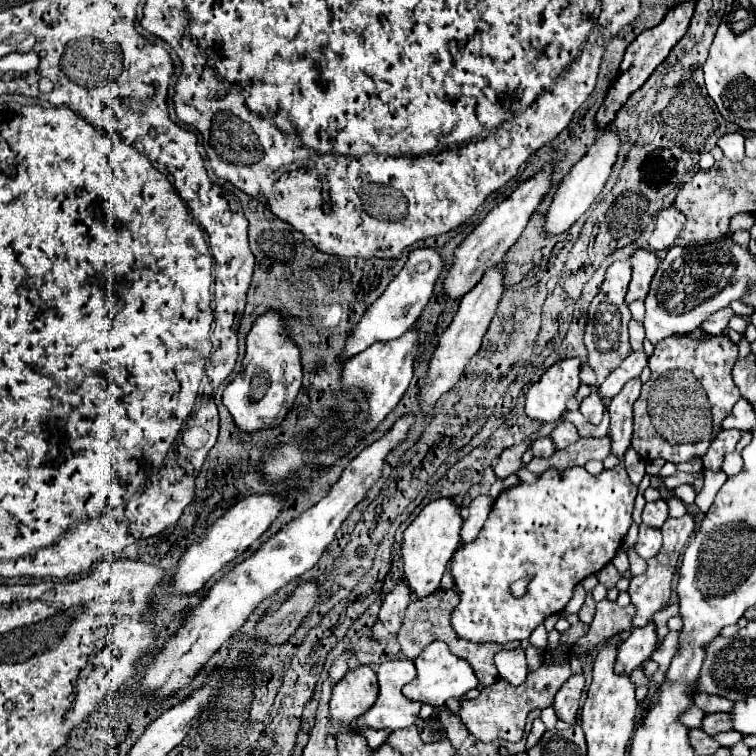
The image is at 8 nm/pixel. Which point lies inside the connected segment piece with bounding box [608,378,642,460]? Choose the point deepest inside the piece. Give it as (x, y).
(620, 408)

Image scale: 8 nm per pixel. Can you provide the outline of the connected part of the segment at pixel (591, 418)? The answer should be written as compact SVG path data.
M592 392L588 398L584 398L578 410L582 412L582 416L584 416L588 422L600 424L602 416L604 416L604 404L602 404L598 392Z

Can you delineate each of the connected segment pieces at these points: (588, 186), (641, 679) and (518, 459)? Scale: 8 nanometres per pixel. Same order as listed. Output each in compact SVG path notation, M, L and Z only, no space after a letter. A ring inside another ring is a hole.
M602 132L602 136L590 146L590 152L578 162L572 166L572 170L568 172L568 176L560 182L560 186L556 188L554 196L552 196L552 204L548 208L548 212L544 214L546 222L544 222L544 232L546 234L552 234L552 236L558 236L558 234L564 234L566 230L570 230L570 226L590 208L590 204L594 202L594 198L602 192L610 172L612 172L612 166L618 158L618 150L620 150L620 140L618 140L618 134L616 132Z
M644 666L636 668L632 674L630 674L630 680L634 680L634 686L636 686L636 700L638 704L644 702L648 698L648 688L650 688L650 680L646 678L644 674Z
M526 442L506 448L506 450L500 454L498 464L494 466L494 474L496 474L498 478L508 478L510 474L516 474L516 470L522 466L522 454L524 454L526 450L528 450L528 444L526 444Z

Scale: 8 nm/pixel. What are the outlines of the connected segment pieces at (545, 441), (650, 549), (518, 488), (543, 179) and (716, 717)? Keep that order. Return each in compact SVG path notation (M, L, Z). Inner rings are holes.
M536 438L530 444L530 450L532 450L534 458L546 458L546 456L554 454L554 442L550 438Z
M640 524L640 534L638 534L638 542L636 542L636 552L648 560L654 558L658 554L658 550L662 548L662 532L658 528L650 528L646 524Z
M620 462L614 470L602 470L592 476L586 468L568 468L566 472L546 470L534 484L516 484L504 490L488 514L484 528L474 544L458 548L450 570L456 580L460 604L452 612L454 632L470 642L512 642L528 640L532 630L544 622L546 616L564 610L572 598L572 590L586 576L600 572L612 562L618 548L624 542L628 528L632 526L632 510L638 488L630 484L626 468ZM528 576L528 594L524 598L510 596L510 584Z
M546 164L540 174L536 174L532 180L522 182L502 204L492 208L486 214L486 218L454 250L452 266L450 266L450 270L448 270L446 278L444 278L444 294L450 300L460 300L464 294L468 294L482 280L486 270L498 266L504 260L508 248L520 238L520 234L526 228L532 212L538 208L542 196L548 192L548 188L550 188L550 172L552 172L552 168L550 168L550 164Z
M706 714L700 728L710 736L718 732L726 732L730 730L730 716L728 714Z

